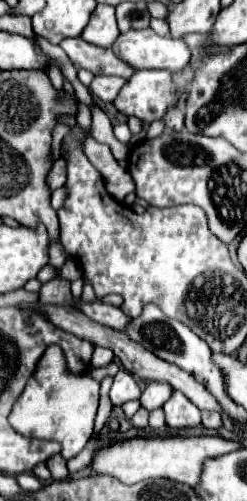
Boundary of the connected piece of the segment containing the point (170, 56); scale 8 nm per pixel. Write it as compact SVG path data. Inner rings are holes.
M151 28L119 34L119 38L113 42L113 52L135 70L177 72L191 60L189 46L183 40L159 36Z

